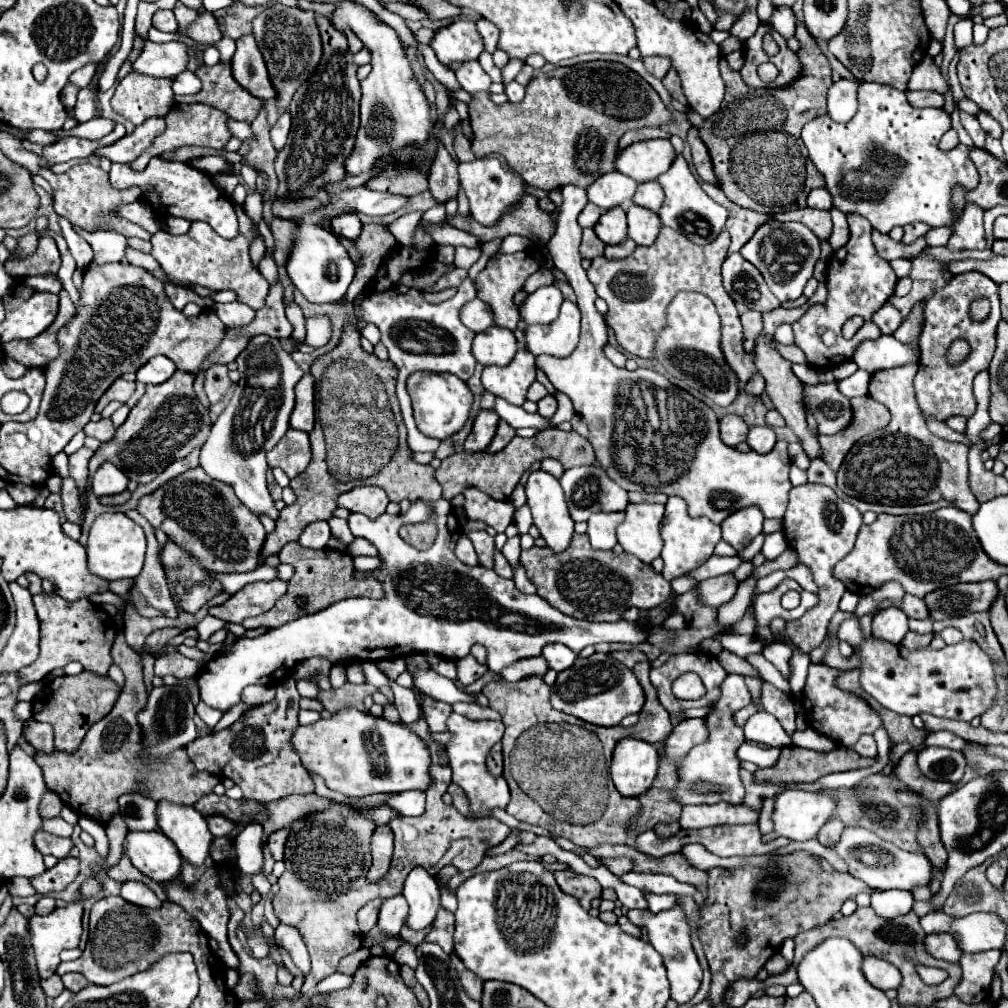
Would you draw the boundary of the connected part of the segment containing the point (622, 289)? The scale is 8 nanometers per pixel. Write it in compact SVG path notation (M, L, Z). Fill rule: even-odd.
M662 228L652 246L638 246L634 254L630 254L624 260L608 260L604 256L594 258L588 270L588 280L594 284L596 294L608 304L608 314L604 316L604 320L606 326L614 330L618 344L632 356L652 358L658 334L664 330L668 318L666 310L672 298L678 292L698 292L714 302L722 322L720 350L728 366L738 376L738 380L746 384L748 378L752 378L752 374L756 372L756 366L754 354L746 354L742 348L742 324L736 304L722 288L720 266L728 256L728 246L730 246L728 230L722 230L712 244L696 246L680 232Z

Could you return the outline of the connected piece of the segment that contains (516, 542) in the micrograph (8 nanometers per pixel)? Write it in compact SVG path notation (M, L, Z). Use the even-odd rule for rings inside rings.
M520 536L508 538L508 542L502 548L502 554L506 556L506 560L510 562L510 566L518 566L518 556L520 556Z

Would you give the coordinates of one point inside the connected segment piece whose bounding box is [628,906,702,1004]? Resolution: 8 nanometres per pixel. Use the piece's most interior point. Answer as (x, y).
(669, 932)

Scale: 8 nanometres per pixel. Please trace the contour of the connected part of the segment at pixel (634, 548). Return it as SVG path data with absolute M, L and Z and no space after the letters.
M630 504L626 508L626 520L618 528L618 542L622 544L624 552L634 554L646 564L658 558L662 552L662 516L662 504Z

